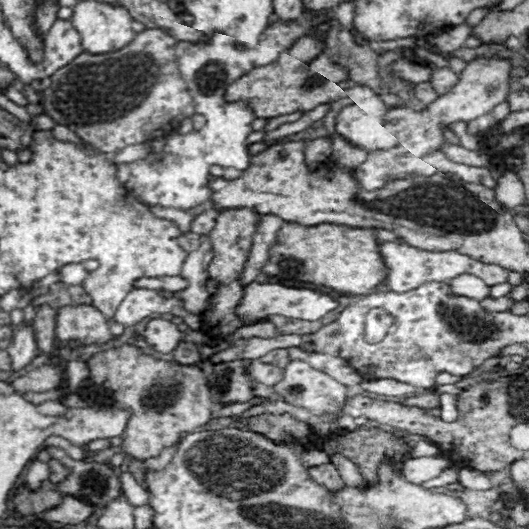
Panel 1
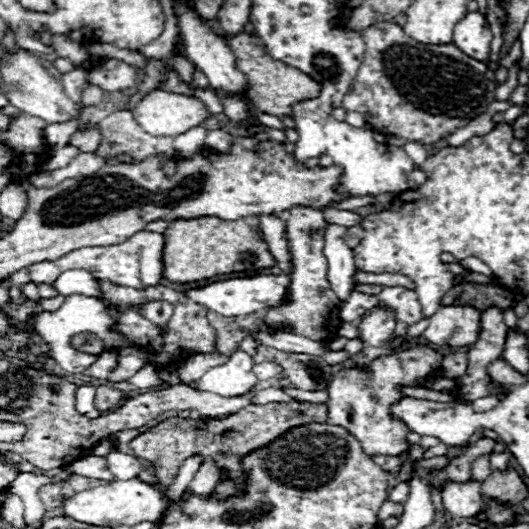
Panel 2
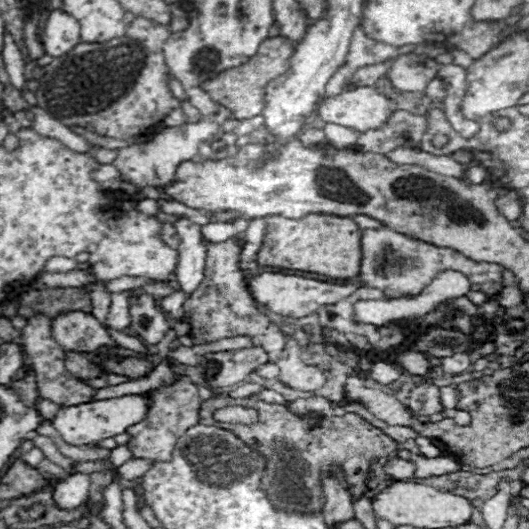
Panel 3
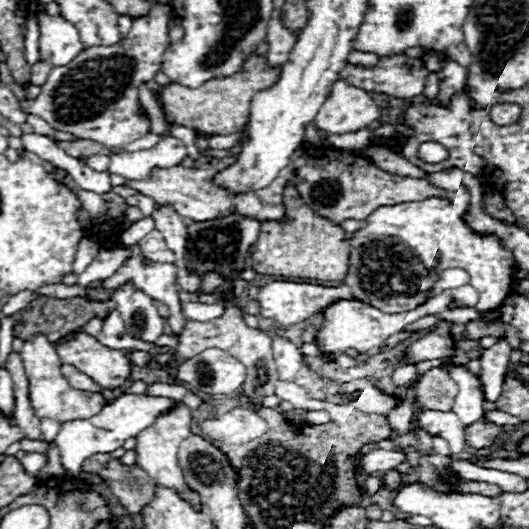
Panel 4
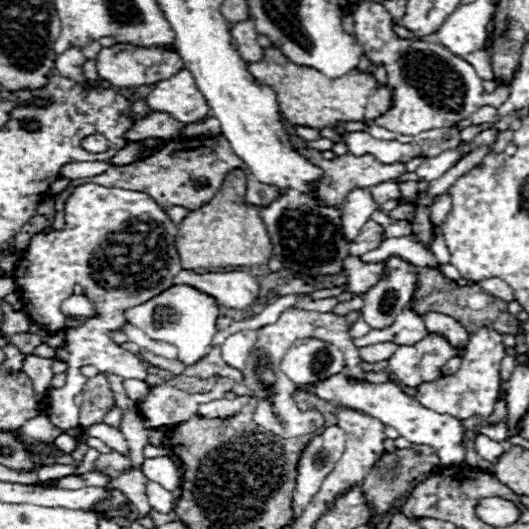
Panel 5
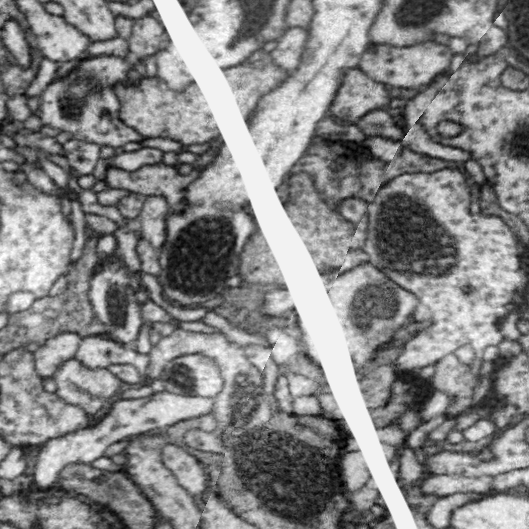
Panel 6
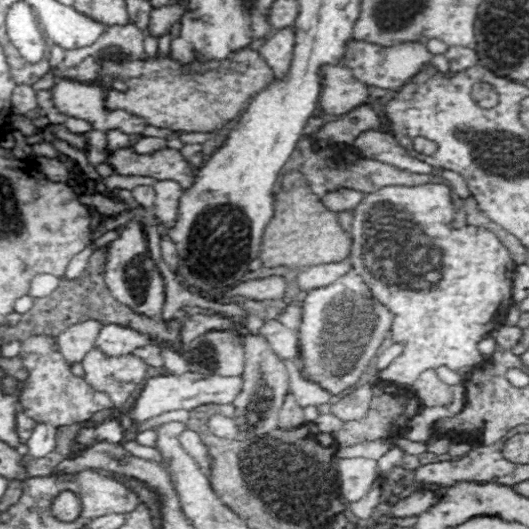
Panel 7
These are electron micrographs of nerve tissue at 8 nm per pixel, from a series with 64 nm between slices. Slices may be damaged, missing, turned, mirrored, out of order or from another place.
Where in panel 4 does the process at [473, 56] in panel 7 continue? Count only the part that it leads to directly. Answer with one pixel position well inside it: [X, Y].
[453, 78]

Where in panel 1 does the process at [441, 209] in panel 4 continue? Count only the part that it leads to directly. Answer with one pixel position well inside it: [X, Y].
[408, 267]

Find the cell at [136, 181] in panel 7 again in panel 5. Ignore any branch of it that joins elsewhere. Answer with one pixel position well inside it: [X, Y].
[407, 191]

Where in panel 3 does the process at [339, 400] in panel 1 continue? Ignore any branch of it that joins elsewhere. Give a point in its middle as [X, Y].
[292, 373]

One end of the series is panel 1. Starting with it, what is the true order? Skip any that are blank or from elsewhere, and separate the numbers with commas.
1, 2, 3, 4, 5, 6, 7

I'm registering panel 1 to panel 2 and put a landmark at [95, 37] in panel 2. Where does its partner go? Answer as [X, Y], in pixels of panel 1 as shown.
[423, 31]

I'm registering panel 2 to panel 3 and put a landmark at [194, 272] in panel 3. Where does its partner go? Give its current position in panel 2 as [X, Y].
[334, 272]

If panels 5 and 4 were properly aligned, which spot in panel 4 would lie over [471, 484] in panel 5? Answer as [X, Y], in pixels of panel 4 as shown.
[52, 494]

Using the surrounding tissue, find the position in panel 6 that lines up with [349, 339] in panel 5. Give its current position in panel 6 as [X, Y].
[154, 358]

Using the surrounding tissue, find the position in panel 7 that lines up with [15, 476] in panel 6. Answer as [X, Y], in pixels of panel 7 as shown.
[46, 455]

